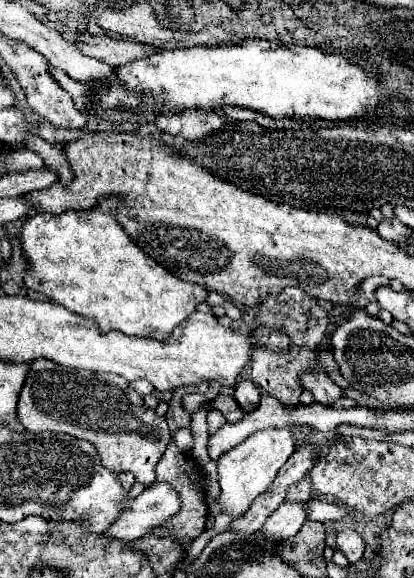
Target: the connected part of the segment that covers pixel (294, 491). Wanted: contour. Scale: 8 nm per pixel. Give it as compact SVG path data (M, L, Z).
M306 479L294 483L290 489L288 489L288 495L286 495L286 501L308 501L310 499L310 483Z

